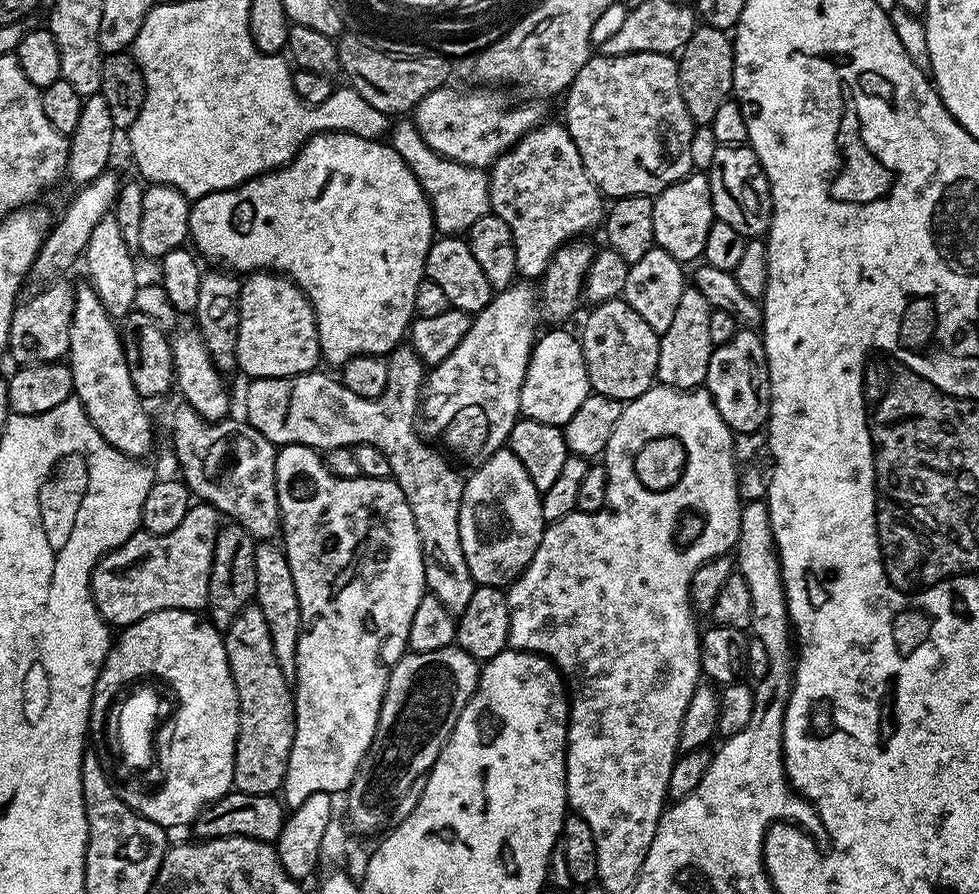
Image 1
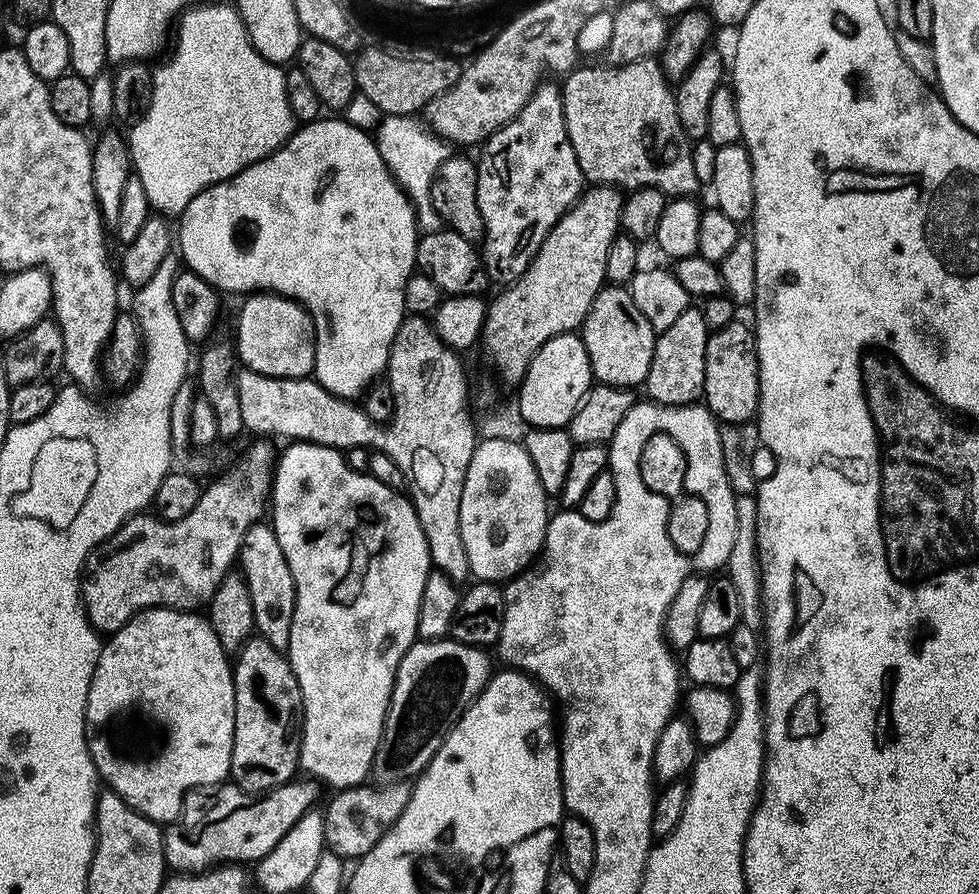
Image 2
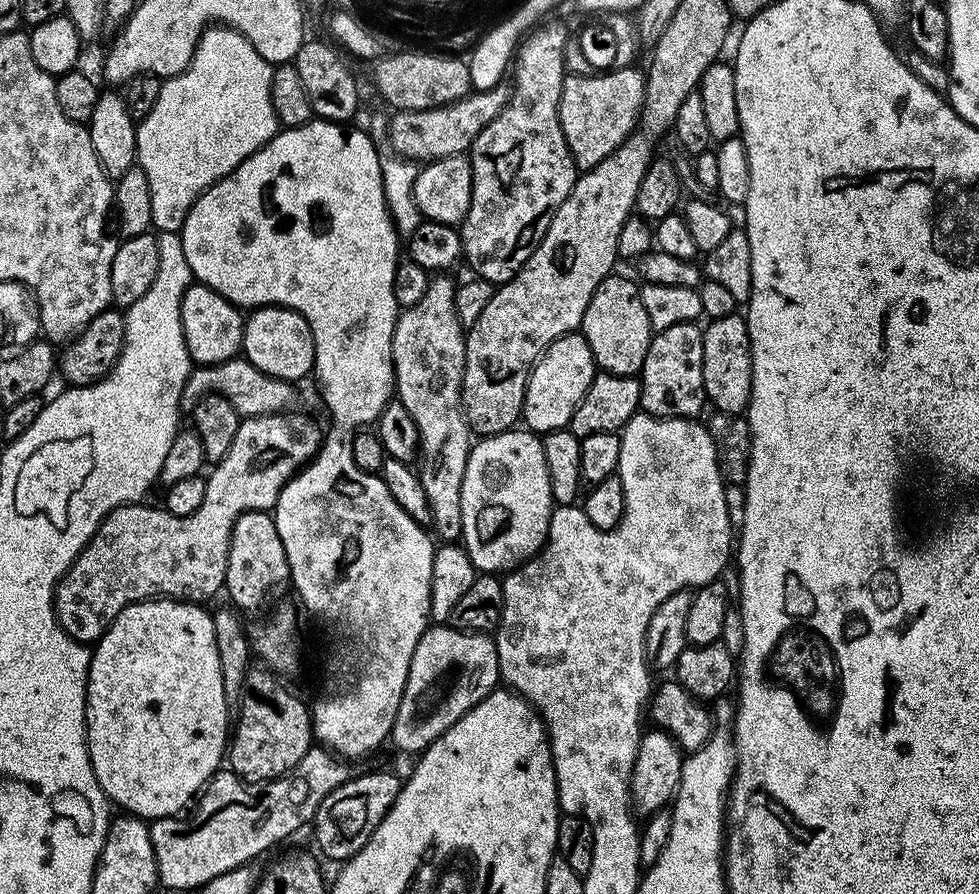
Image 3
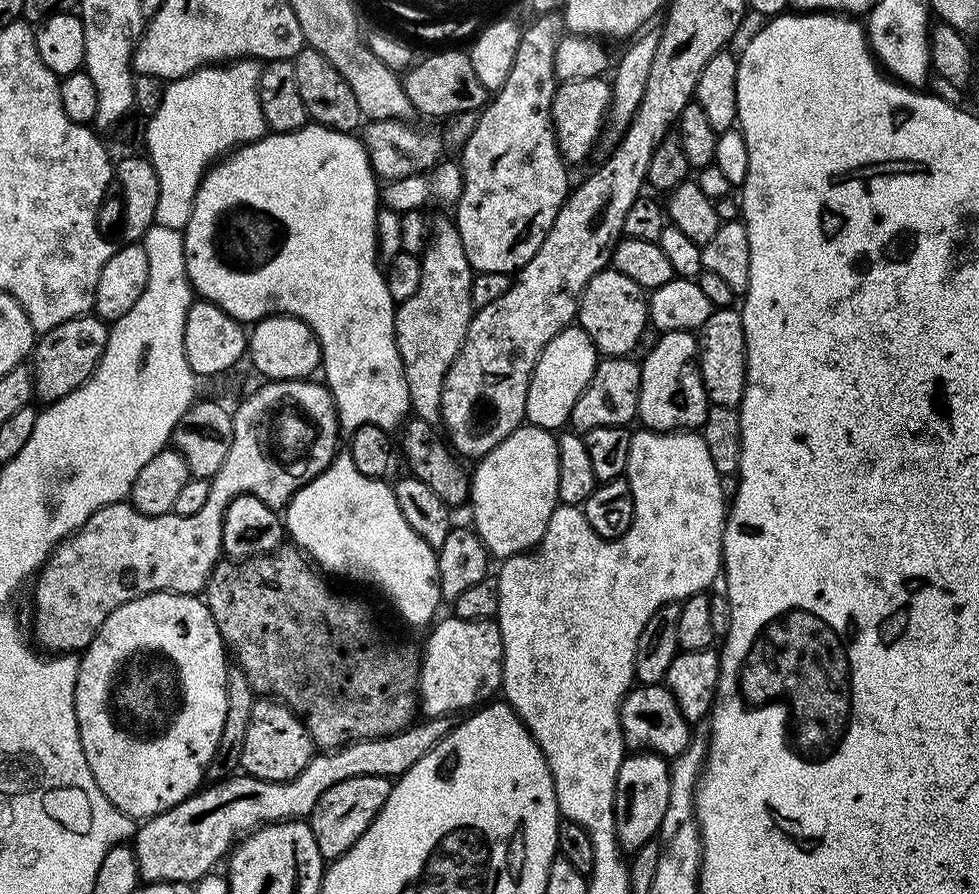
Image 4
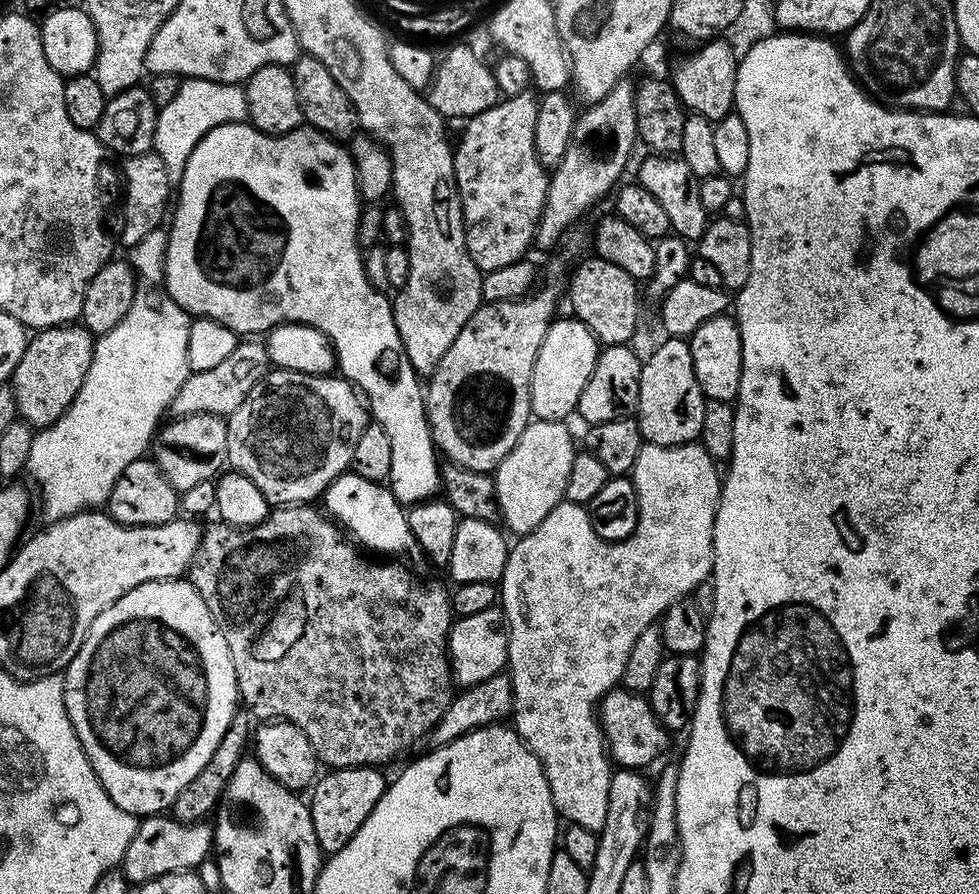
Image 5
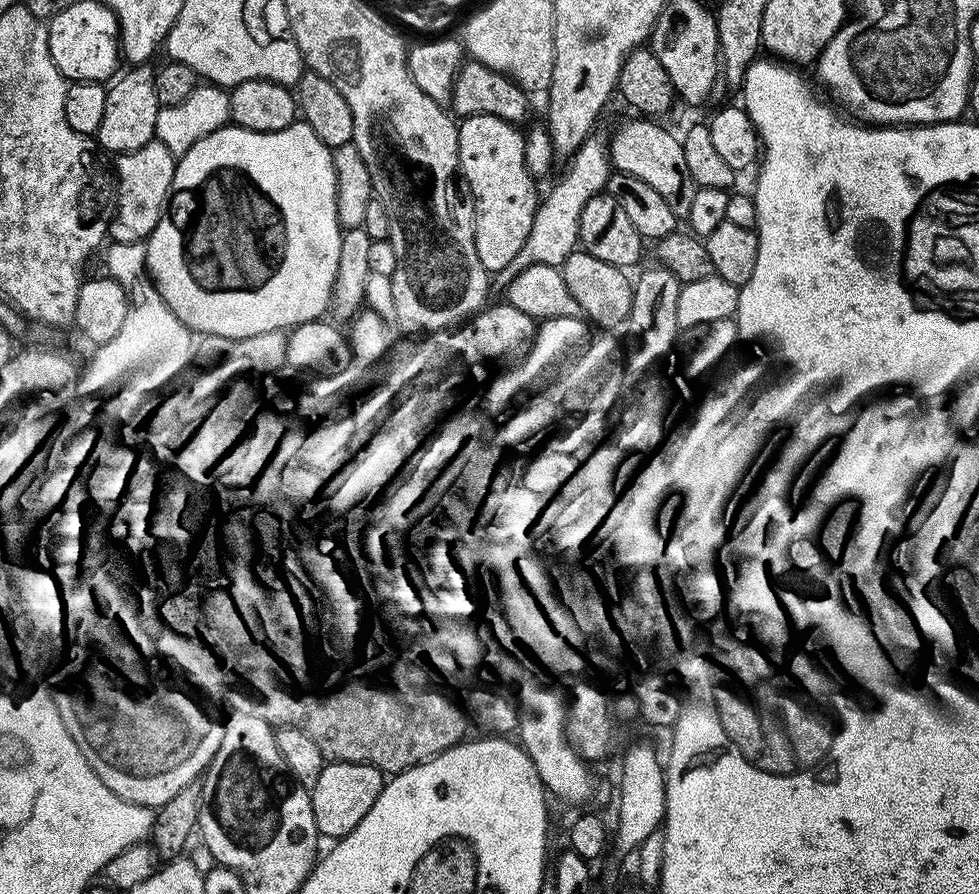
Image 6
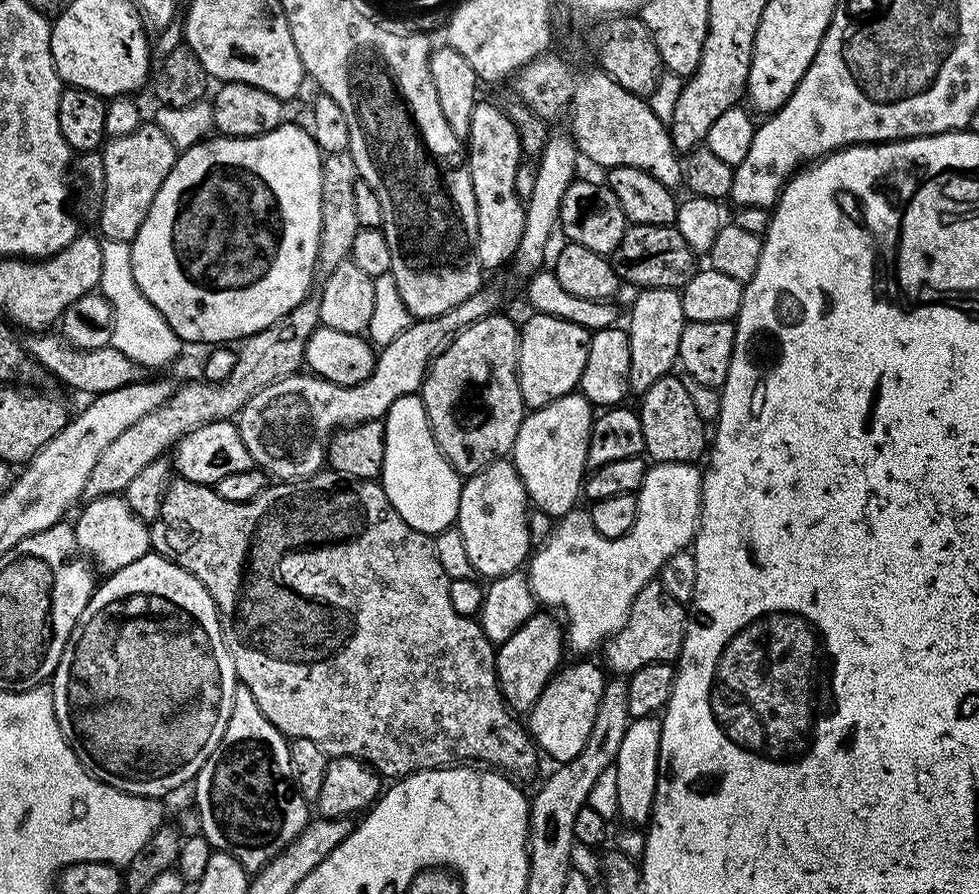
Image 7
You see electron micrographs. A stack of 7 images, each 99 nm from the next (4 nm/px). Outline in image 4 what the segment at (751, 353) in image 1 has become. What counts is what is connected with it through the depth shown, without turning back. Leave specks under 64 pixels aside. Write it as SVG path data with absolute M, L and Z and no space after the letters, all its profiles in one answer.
M735 307L715 309L698 329L698 363L709 405L736 408L748 384L748 363L744 357L744 318Z

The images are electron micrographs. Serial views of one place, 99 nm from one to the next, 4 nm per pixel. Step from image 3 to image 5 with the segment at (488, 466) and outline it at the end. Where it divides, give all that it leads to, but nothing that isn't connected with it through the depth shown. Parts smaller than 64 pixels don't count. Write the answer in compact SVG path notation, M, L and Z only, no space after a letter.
M533 419L522 430L522 438L506 454L506 458L495 469L496 497L500 507L501 521L517 537L527 534L554 510L556 504L564 500L566 478L570 478L570 466L578 451L572 445L572 436L568 433L567 423L558 420Z

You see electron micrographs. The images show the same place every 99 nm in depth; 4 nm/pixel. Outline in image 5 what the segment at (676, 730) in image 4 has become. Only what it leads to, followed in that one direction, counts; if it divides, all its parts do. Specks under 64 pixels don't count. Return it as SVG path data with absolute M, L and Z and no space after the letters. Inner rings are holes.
M623 686L611 688L599 702L598 719L600 729L604 731L604 742L613 765L639 769L643 760L652 764L668 748L670 733L662 726L662 722L658 722L647 695L632 692ZM644 736L648 736L648 748L644 748Z

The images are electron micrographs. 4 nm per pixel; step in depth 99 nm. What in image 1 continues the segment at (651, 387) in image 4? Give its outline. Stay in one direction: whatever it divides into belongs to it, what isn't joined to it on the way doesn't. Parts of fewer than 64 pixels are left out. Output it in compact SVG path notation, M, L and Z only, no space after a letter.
M694 286L685 287L678 302L678 311L670 322L670 330L660 336L656 380L663 387L696 390L703 385L706 366L710 366L710 354L714 347L710 338L710 314L713 311L710 302L706 302L706 298L702 298Z

